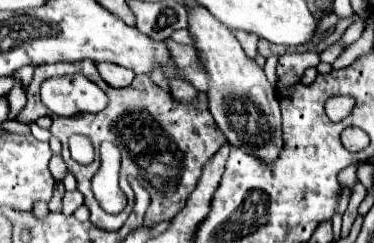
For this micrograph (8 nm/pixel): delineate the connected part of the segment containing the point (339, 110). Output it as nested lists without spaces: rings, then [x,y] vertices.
[[[343,95],[343,97],[331,97],[327,103],[325,103],[325,113],[331,121],[341,121],[345,119],[351,109],[355,107],[355,99],[349,97],[349,95]]]

